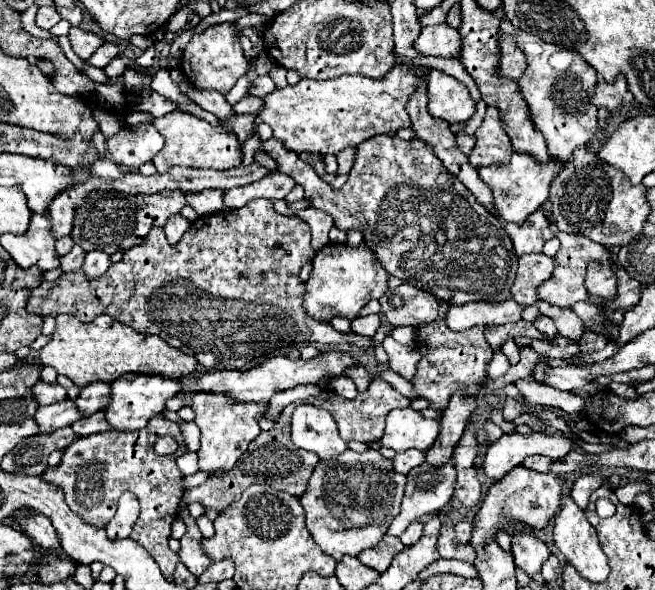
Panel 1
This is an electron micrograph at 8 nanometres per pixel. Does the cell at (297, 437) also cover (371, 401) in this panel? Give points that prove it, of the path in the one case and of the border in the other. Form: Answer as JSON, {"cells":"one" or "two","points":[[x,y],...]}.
{"cells":"two","points":[[318,404],[322,408],[328,410],[330,414],[332,414],[338,427],[339,435],[347,443]]}

